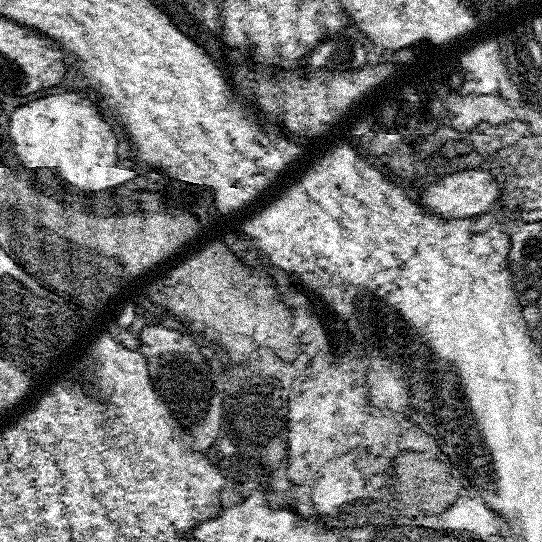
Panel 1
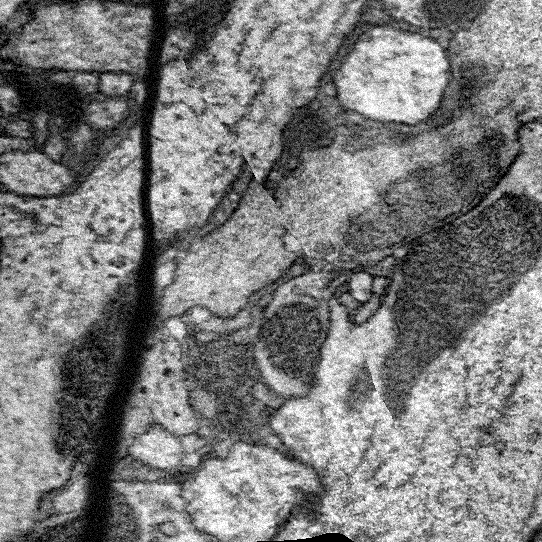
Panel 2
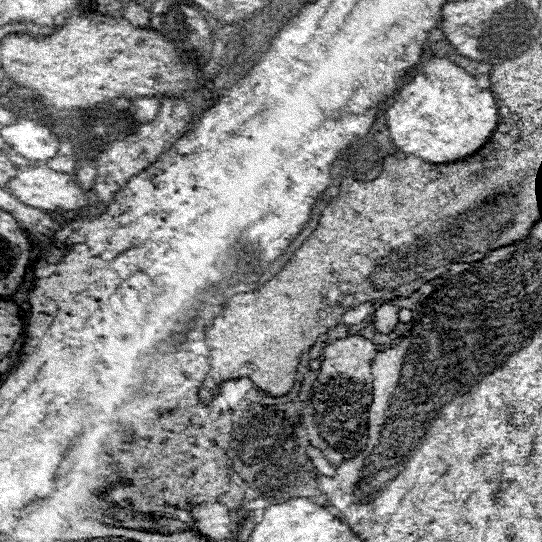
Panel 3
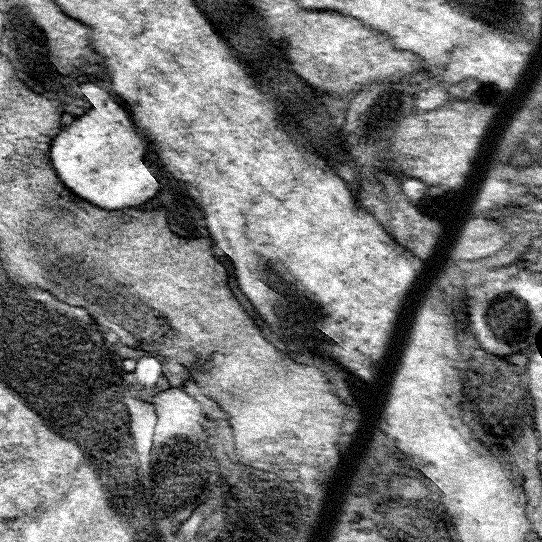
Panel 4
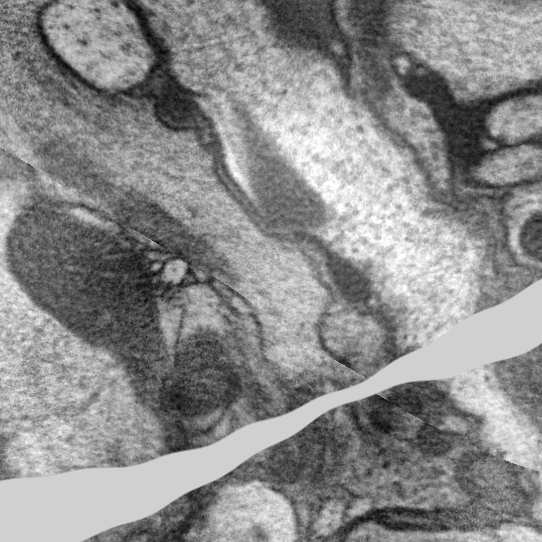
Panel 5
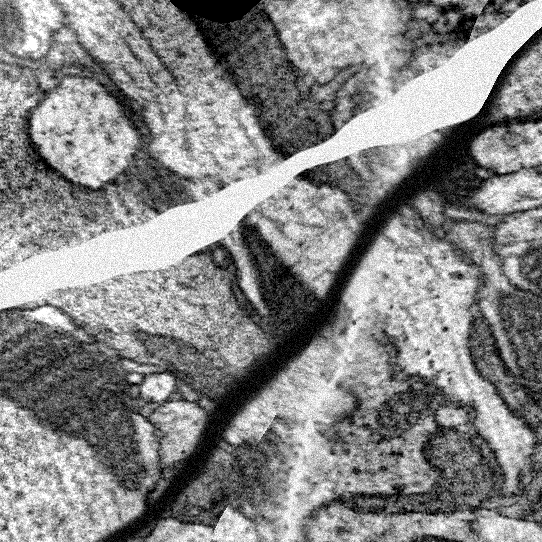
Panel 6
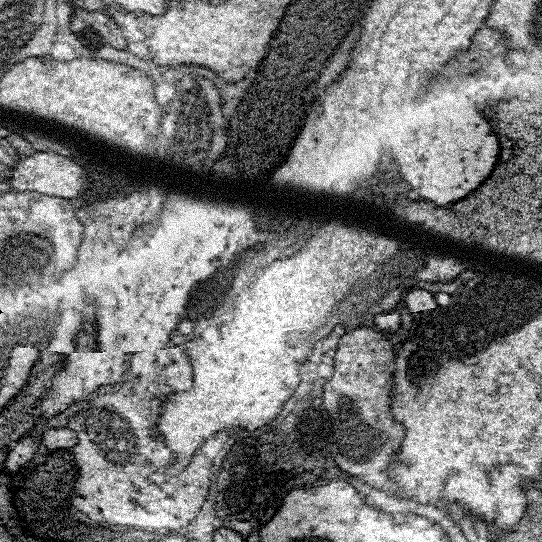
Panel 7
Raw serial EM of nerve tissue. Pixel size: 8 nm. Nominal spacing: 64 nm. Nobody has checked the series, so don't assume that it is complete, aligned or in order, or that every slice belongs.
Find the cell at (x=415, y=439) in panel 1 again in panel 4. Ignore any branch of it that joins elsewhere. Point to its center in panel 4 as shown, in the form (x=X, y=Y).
(x=408, y=489)

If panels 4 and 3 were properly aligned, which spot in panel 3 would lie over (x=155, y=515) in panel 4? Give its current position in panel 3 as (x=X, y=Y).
(x=362, y=463)

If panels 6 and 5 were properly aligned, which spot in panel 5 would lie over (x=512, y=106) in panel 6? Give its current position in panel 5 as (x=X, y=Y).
(x=522, y=77)

